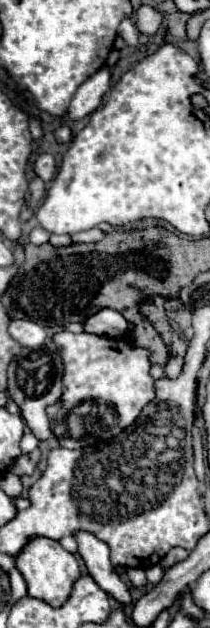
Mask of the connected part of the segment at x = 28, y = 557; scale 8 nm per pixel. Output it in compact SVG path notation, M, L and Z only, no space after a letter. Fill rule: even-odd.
M34 538L16 558L16 568L24 576L28 584L28 594L46 600L52 608L60 608L66 602L66 596L70 596L70 588L74 586L74 580L80 576L80 566L76 556L66 552L56 540L50 538Z

